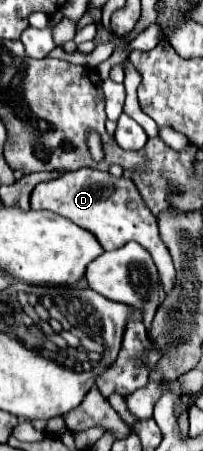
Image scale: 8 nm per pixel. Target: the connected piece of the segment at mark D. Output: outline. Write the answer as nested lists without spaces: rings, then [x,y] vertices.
[[[82,167],[78,171],[64,173],[56,181],[46,181],[46,183],[40,183],[38,187],[34,187],[34,191],[30,195],[30,205],[32,205],[32,209],[54,211],[54,213],[70,219],[78,227],[94,233],[106,251],[120,249],[128,241],[140,243],[144,249],[150,251],[150,255],[160,271],[160,279],[162,279],[162,285],[166,287],[166,293],[170,293],[170,289],[174,287],[176,271],[174,271],[168,247],[162,243],[162,239],[158,235],[156,217],[150,213],[150,209],[146,207],[146,203],[142,201],[140,193],[138,193],[136,185],[130,179],[114,177],[108,171]]]

